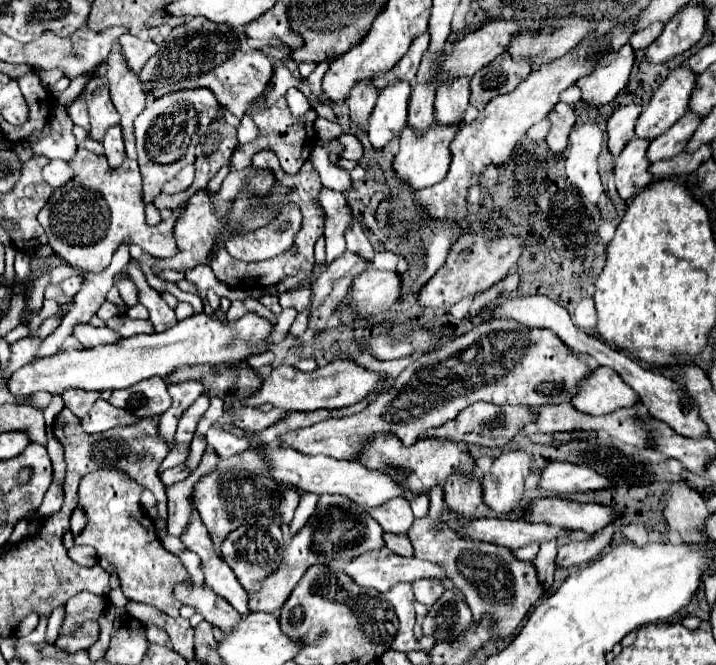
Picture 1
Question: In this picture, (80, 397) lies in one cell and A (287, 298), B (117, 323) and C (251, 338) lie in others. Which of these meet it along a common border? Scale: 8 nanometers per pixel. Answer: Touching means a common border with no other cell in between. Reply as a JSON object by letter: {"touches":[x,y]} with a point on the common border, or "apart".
{"A":"apart","B":"apart","C":{"touches":[81,390]}}

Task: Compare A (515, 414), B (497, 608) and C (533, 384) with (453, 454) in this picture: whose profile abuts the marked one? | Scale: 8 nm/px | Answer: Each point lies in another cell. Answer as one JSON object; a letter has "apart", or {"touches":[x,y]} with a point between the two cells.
{"A":{"touches":[441,441]},"B":{"touches":[434,487]},"C":{"touches":[394,435]}}

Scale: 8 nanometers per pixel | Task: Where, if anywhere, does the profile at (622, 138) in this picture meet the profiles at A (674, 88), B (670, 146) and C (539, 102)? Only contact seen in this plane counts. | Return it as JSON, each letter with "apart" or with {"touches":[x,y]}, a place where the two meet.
{"A":{"touches":[636,121]},"B":"apart","C":"apart"}

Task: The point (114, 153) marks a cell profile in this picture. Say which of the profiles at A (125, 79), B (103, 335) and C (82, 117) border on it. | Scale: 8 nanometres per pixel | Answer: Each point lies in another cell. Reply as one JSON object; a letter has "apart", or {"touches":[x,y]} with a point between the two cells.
{"A":{"touches":[123,140]},"B":"apart","C":"apart"}

